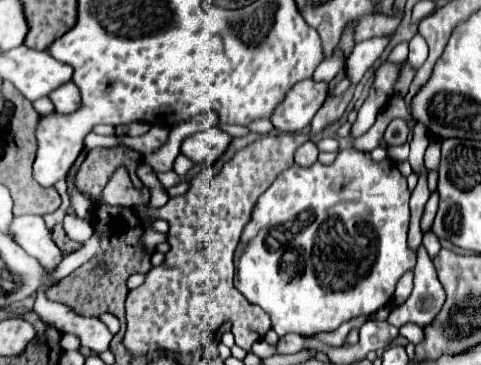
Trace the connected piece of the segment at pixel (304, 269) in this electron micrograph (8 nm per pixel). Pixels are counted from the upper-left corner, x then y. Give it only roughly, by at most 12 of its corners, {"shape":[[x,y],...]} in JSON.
{"shape":[[391,159],[285,169],[235,287],[331,333],[415,267]]}

